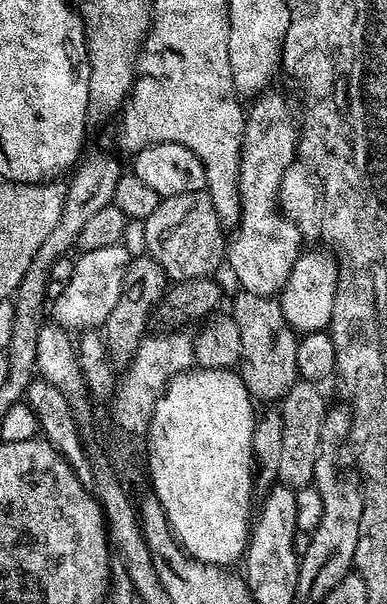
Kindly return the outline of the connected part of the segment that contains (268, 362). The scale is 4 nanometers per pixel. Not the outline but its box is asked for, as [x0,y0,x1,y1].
[230,293,298,403]

